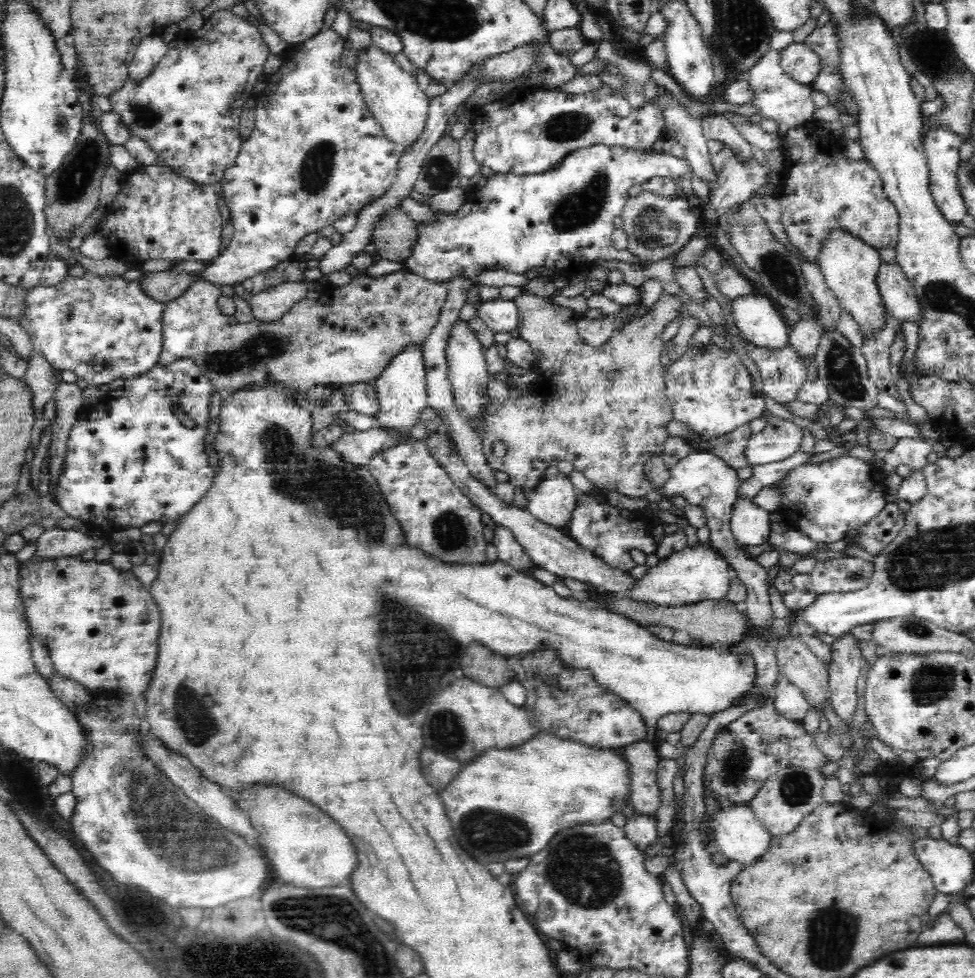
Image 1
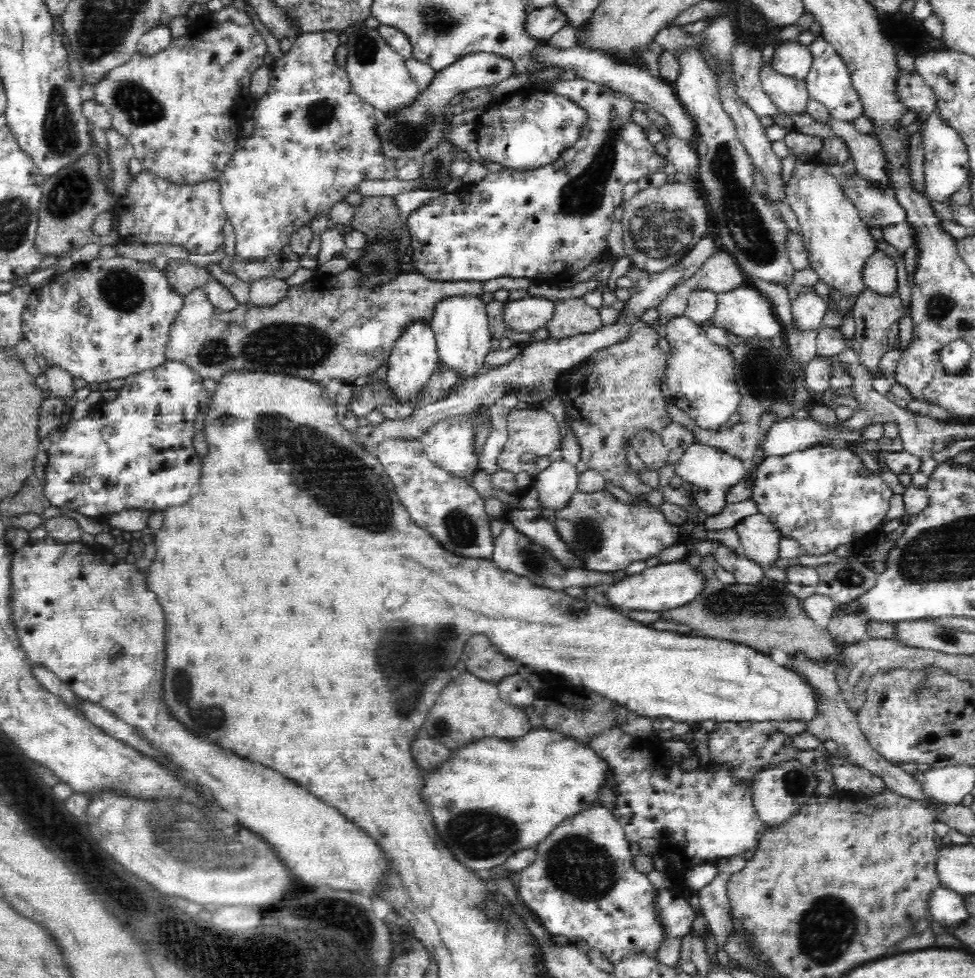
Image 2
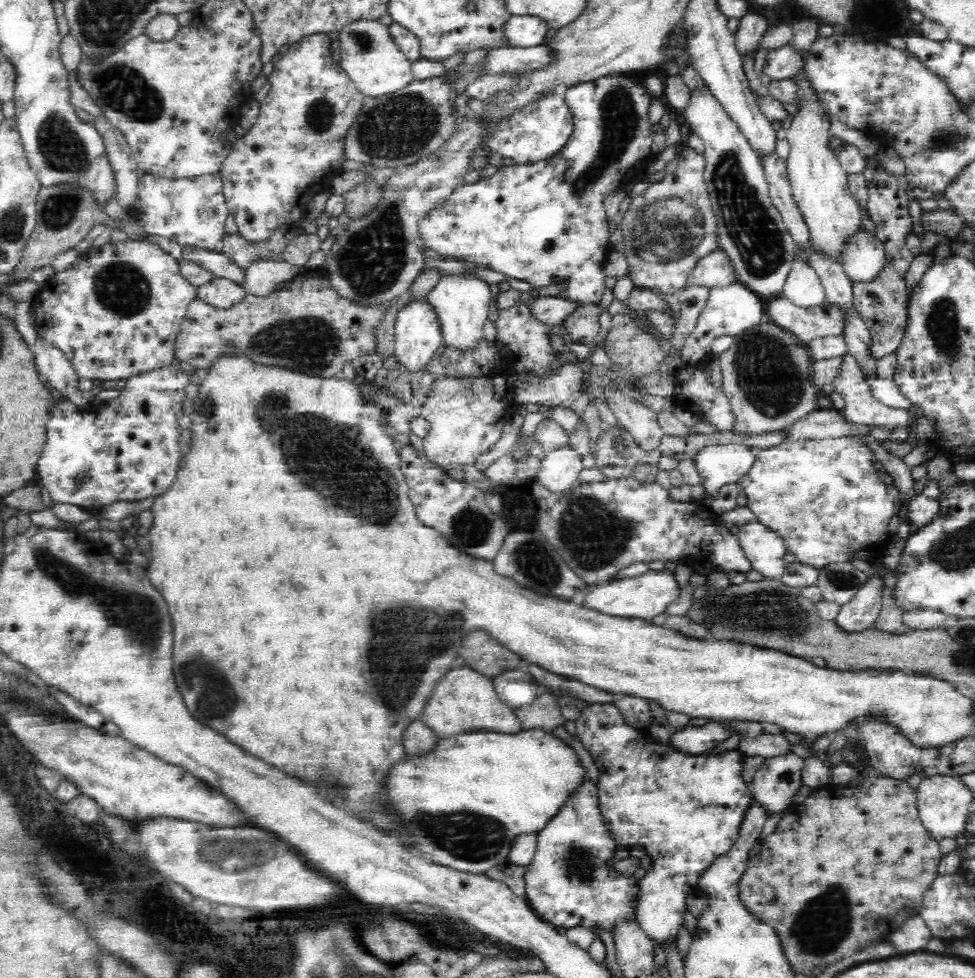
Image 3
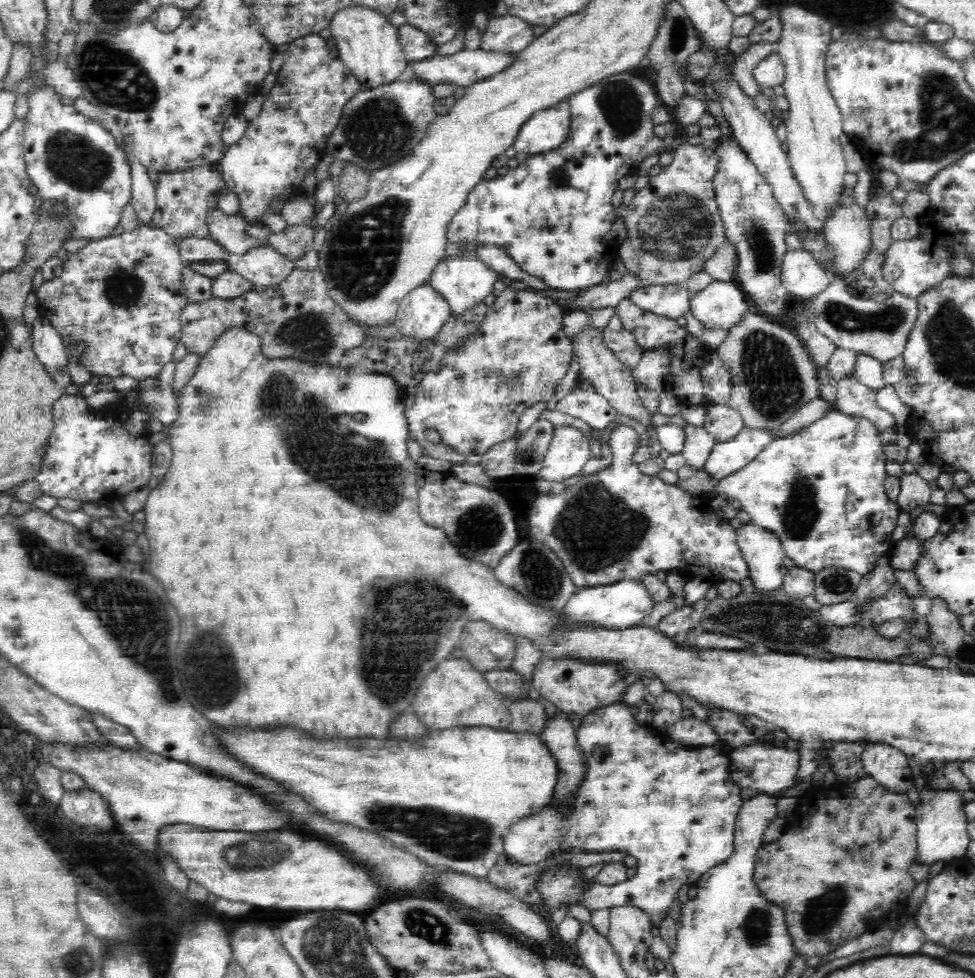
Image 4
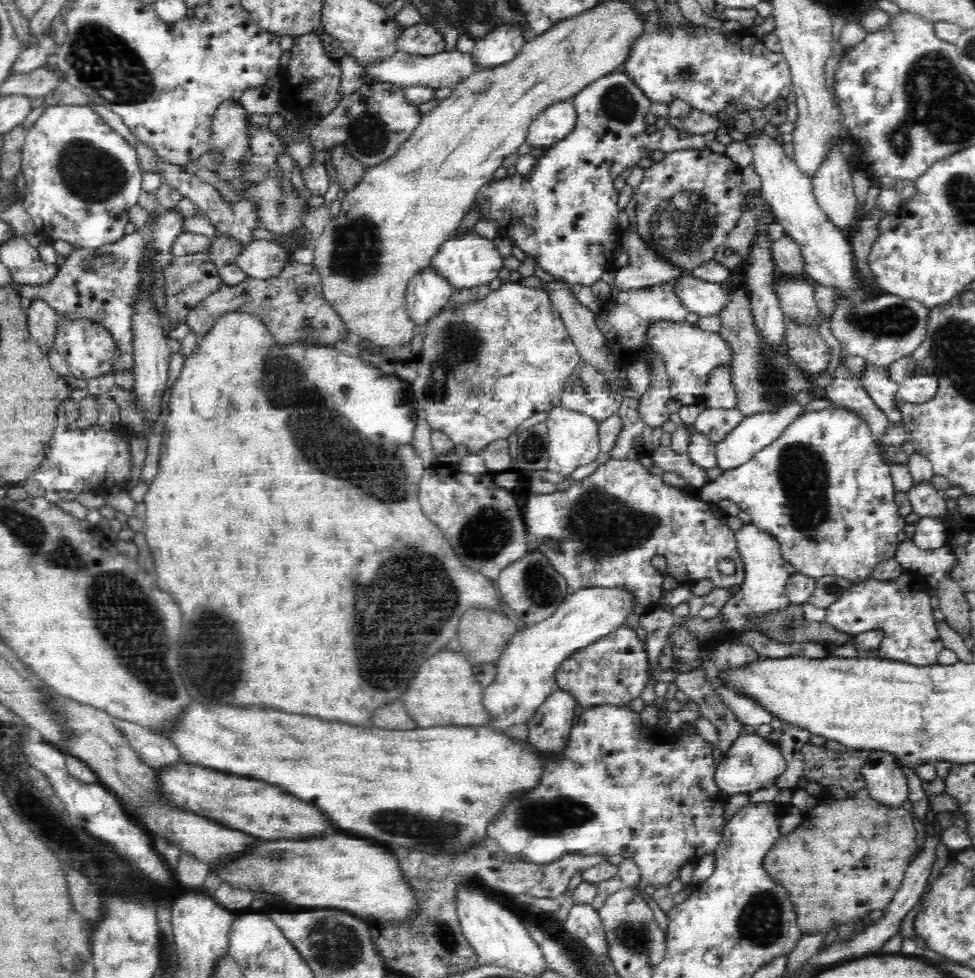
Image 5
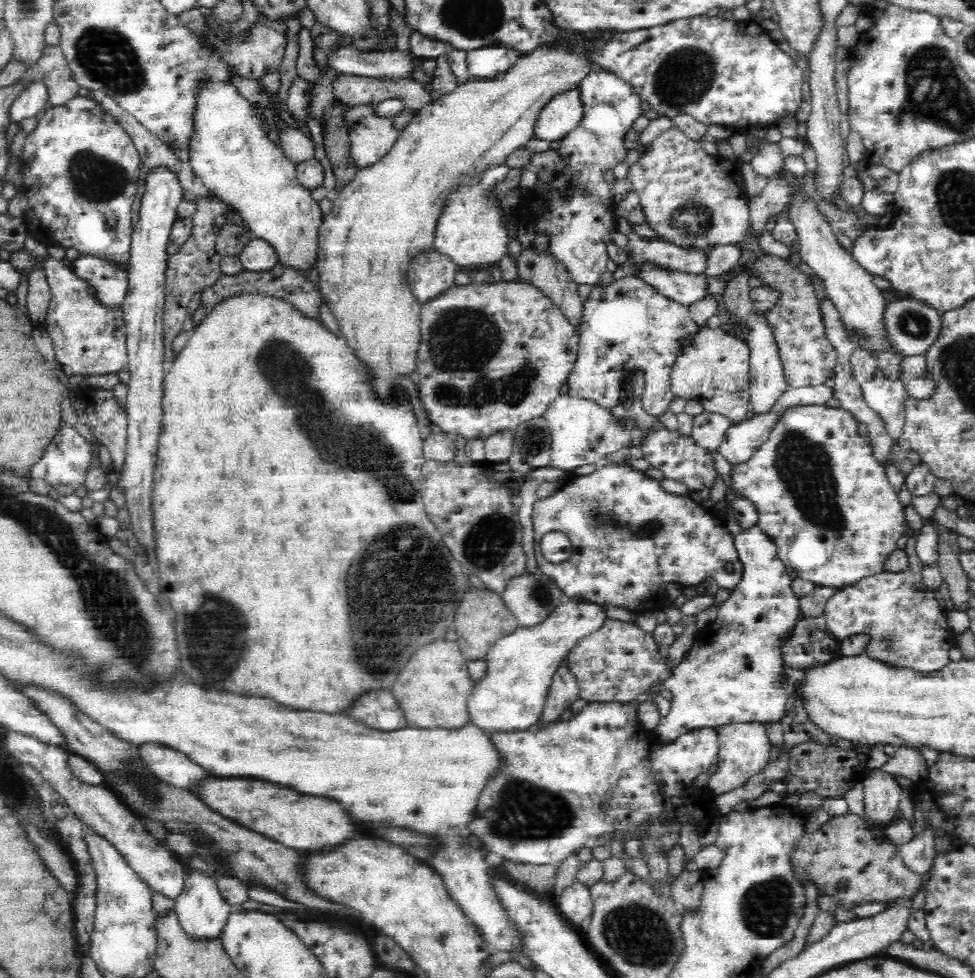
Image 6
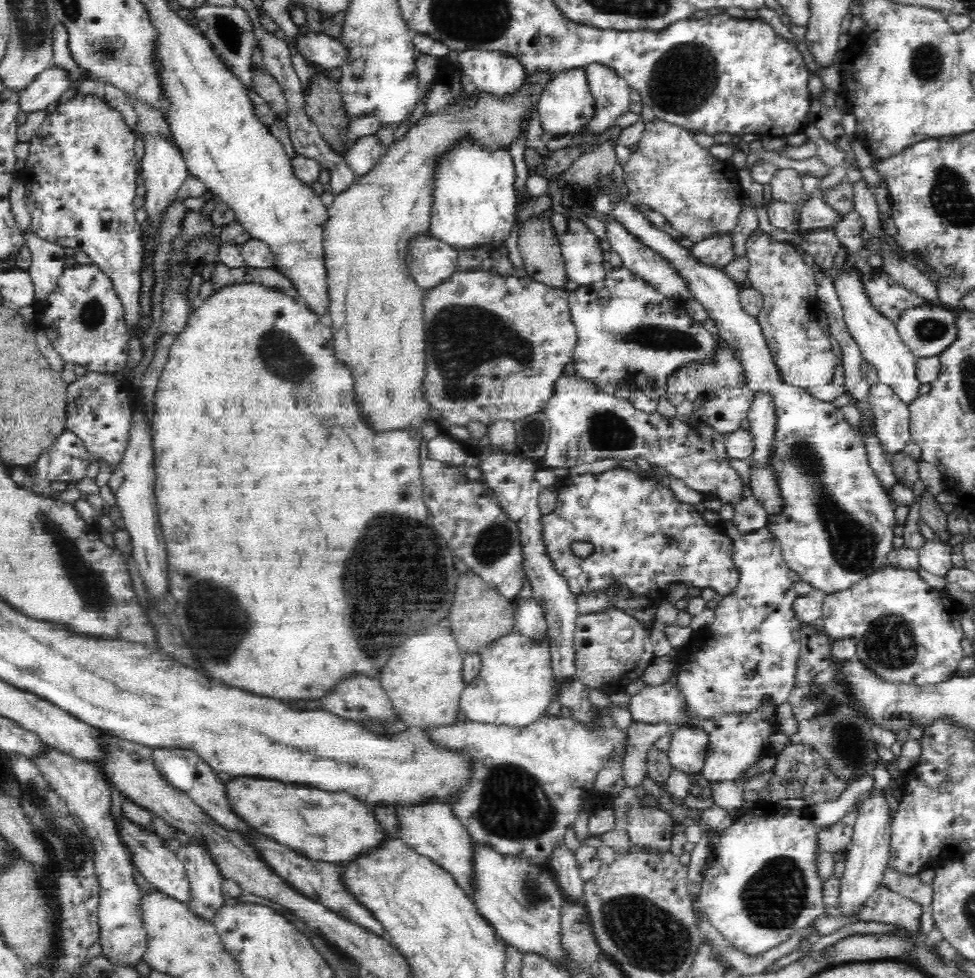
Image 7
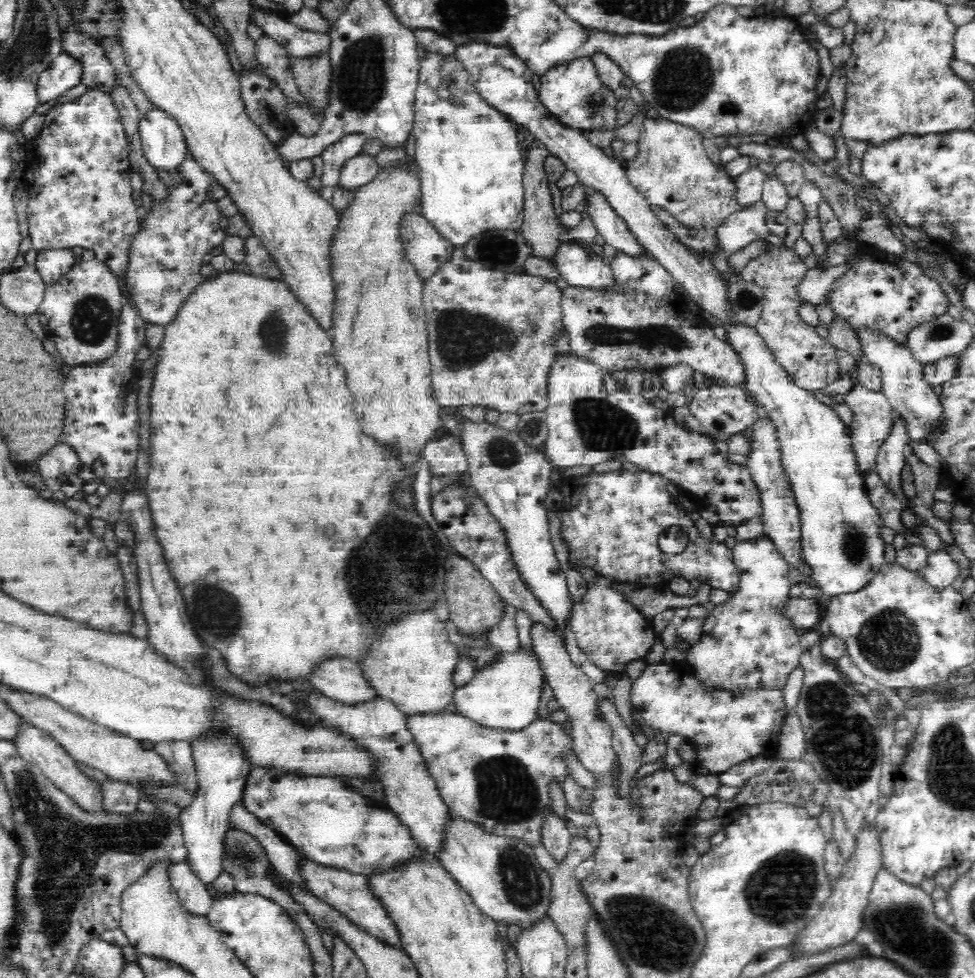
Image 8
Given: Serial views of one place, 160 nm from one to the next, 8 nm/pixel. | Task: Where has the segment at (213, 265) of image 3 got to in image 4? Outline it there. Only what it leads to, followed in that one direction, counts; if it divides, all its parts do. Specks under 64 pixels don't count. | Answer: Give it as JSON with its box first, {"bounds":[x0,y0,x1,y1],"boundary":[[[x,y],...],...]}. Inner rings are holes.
{"bounds":[178,236,233,264],"boundary":[[[210,236],[190,237],[182,239],[178,244],[179,255],[183,264],[193,264],[195,262],[209,261],[214,259],[233,259],[232,255],[222,245],[219,245]]]}

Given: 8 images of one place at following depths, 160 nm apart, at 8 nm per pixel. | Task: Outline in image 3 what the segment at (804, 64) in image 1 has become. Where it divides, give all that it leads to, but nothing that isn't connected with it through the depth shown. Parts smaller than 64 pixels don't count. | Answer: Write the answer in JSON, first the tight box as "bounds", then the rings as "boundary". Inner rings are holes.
{"bounds":[763,44,804,81],"boundary":[[[790,44],[783,48],[768,52],[763,71],[766,76],[770,76],[772,81],[782,81],[791,79],[792,75],[802,70],[804,63],[800,55],[790,47]]]}

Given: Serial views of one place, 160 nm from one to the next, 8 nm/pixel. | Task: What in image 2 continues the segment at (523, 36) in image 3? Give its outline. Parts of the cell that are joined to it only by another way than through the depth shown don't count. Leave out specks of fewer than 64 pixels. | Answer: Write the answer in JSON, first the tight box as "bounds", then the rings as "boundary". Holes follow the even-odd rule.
{"bounds":[524,8,566,43],"boundary":[[[540,8],[529,11],[524,21],[524,33],[536,43],[547,43],[548,40],[566,26],[566,17],[555,8]]]}

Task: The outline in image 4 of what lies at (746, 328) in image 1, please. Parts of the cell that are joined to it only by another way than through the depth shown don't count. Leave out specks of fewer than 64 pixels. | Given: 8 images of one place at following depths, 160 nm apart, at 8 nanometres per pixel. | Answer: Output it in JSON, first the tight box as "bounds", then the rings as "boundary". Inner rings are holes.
{"bounds":[689,280,751,329],"boundary":[[[713,280],[690,296],[689,309],[706,329],[731,329],[751,304],[734,281]]]}

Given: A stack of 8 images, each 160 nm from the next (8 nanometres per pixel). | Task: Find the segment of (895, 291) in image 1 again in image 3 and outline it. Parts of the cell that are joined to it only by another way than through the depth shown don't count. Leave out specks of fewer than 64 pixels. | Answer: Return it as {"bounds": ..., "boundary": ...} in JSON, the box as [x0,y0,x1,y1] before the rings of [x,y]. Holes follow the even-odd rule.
{"bounds":[838,228,883,282],"boundary":[[[860,228],[843,240],[838,259],[850,280],[868,282],[882,268],[883,252],[879,238],[872,231]]]}

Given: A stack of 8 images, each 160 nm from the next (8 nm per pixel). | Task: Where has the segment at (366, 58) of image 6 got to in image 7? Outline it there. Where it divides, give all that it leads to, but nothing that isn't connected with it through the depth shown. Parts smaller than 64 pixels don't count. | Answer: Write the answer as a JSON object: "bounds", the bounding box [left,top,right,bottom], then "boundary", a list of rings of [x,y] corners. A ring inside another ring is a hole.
{"bounds":[294,31,347,70],"boundary":[[[309,31],[296,36],[294,48],[307,63],[326,70],[336,69],[340,66],[347,54],[338,38],[320,32]]]}

